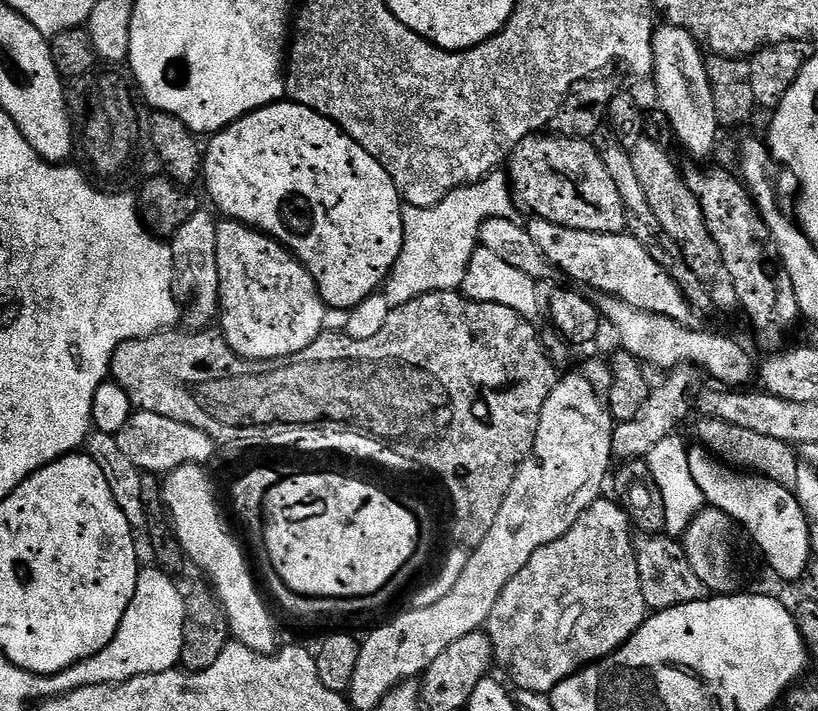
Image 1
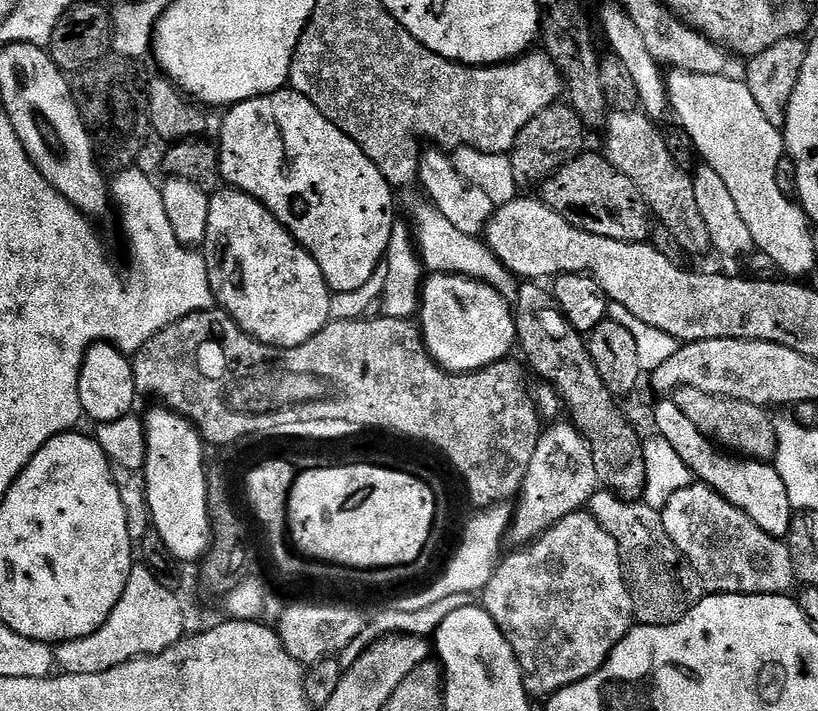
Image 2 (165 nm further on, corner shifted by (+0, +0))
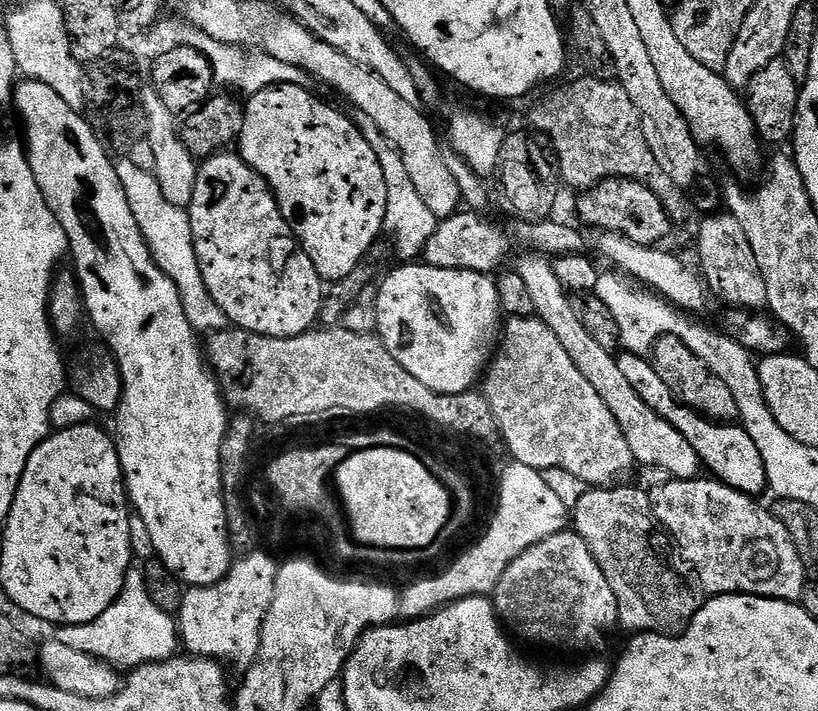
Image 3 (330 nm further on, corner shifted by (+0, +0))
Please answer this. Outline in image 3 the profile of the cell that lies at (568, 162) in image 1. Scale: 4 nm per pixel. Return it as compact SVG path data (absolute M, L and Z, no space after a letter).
M610 178L593 188L583 189L577 196L580 197L576 200L576 212L580 215L581 225L589 224L600 232L617 232L642 246L659 245L674 228L674 221L668 216L658 194L637 180Z

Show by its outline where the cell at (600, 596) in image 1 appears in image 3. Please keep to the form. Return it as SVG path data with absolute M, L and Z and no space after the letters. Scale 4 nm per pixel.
M574 530L554 534L514 558L498 582L494 607L501 621L509 629L512 627L522 639L532 644L540 644L545 640L552 648L569 644L576 652L588 652L584 654L596 654L599 648L606 647L608 632L617 631L620 622L618 598L614 598L614 590L610 590L610 582L606 582L602 566L598 566L590 546Z

